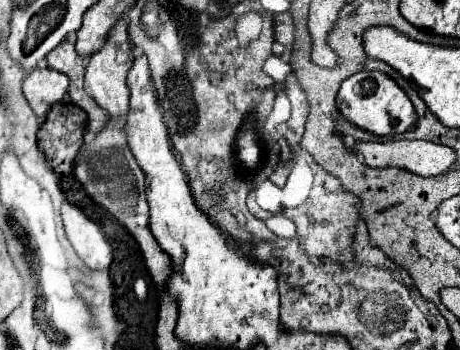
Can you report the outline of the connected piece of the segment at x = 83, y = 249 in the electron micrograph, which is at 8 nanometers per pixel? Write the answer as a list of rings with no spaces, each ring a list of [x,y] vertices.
[[[69,201],[63,203],[61,215],[67,237],[75,253],[85,261],[85,265],[91,269],[109,267],[113,261],[113,249],[99,225],[93,223],[79,207],[71,205]]]

